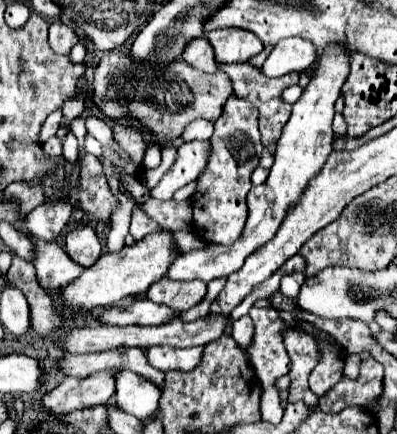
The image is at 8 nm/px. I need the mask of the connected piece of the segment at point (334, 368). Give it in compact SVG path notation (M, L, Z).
M318 339L318 347L322 351L322 357L320 357L320 363L314 367L314 371L310 375L310 389L320 397L334 383L340 381L342 371L344 371L344 361L338 357L338 353L330 345L322 343L320 339Z

